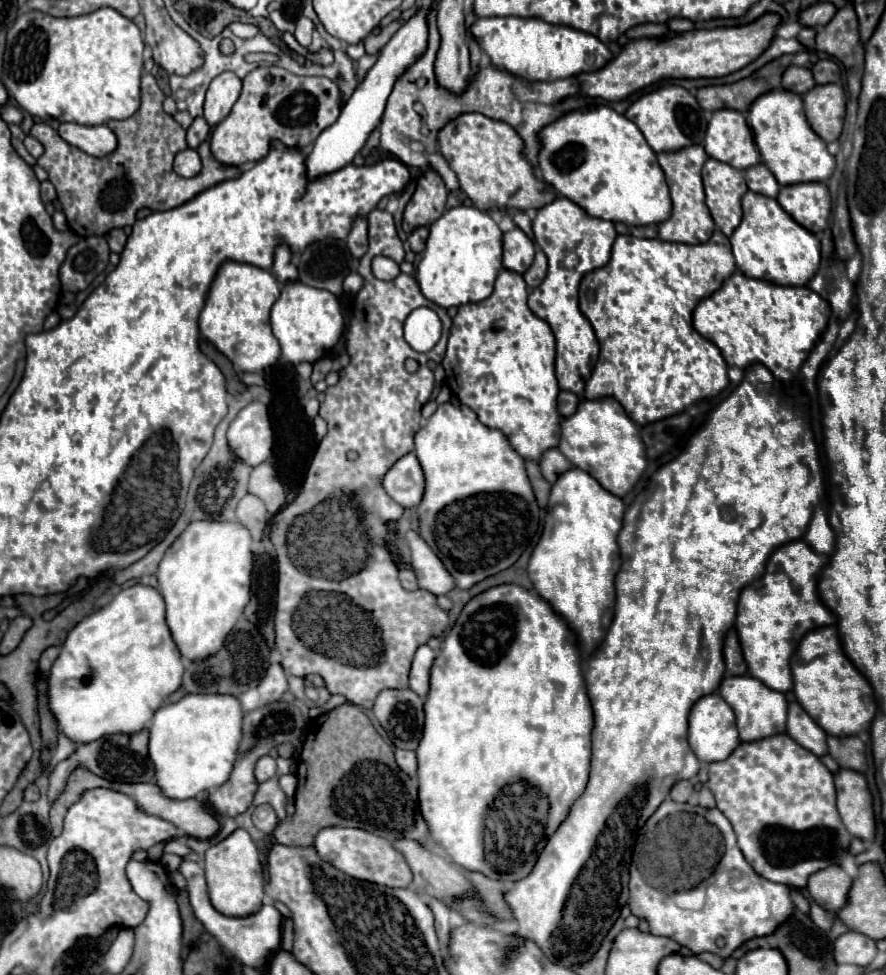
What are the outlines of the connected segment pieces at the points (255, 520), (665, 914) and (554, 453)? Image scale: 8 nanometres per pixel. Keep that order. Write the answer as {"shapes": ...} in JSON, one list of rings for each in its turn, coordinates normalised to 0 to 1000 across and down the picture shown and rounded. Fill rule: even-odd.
{"shapes":[[[[279,507],[270,515],[270,519],[267,519],[267,535],[277,537],[277,542],[281,542],[286,554],[295,554],[295,550],[299,546],[299,539],[301,539],[301,533],[304,533],[301,521],[290,509]]],[[[753,818],[742,829],[742,833],[730,841],[728,851],[721,850],[721,861],[714,870],[710,892],[710,930],[712,935],[733,946],[735,958],[755,960],[762,966],[766,966],[769,970],[775,970],[782,978],[805,976],[814,983],[823,983],[827,978],[827,974],[834,972],[839,966],[852,962],[852,960],[870,958],[897,933],[897,929],[891,921],[891,909],[877,907],[877,905],[870,905],[870,903],[863,903],[861,898],[857,898],[843,886],[843,882],[839,880],[836,872],[830,866],[832,866],[830,853],[812,829],[764,825]],[[787,907],[796,909],[796,931],[791,931],[791,935],[784,935],[780,931],[766,929],[762,923],[762,917],[766,913],[782,911]],[[812,962],[818,966],[814,972],[809,970]]],[[[620,459],[613,464],[613,468],[608,472],[608,480],[611,480],[615,492],[624,496],[633,484],[644,480],[644,474],[629,459]]]]}

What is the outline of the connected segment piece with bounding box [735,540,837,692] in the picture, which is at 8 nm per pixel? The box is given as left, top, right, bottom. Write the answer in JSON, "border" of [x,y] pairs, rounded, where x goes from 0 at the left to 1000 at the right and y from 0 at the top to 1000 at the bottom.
{"border":[[[895,554],[872,566],[861,593],[836,605],[830,644],[841,679],[850,695],[868,702],[868,706],[877,710],[888,710],[895,706],[891,677],[904,654],[920,644],[945,638],[945,632],[940,632],[940,628],[936,628],[922,611],[922,591],[933,576],[933,568],[922,568],[911,556]]]}

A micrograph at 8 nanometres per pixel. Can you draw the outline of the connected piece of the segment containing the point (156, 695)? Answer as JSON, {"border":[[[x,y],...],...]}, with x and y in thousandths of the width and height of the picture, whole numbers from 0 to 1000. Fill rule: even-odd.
{"border":[[[152,599],[137,605],[119,624],[100,630],[76,652],[55,691],[55,728],[64,738],[64,749],[85,763],[100,763],[114,755],[159,751],[175,728],[204,704],[204,671],[186,640],[186,617],[175,603]]]}

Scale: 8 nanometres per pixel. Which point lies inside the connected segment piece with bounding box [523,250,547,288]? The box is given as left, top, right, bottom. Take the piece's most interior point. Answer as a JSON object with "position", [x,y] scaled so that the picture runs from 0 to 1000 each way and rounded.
{"position":[604,280]}

